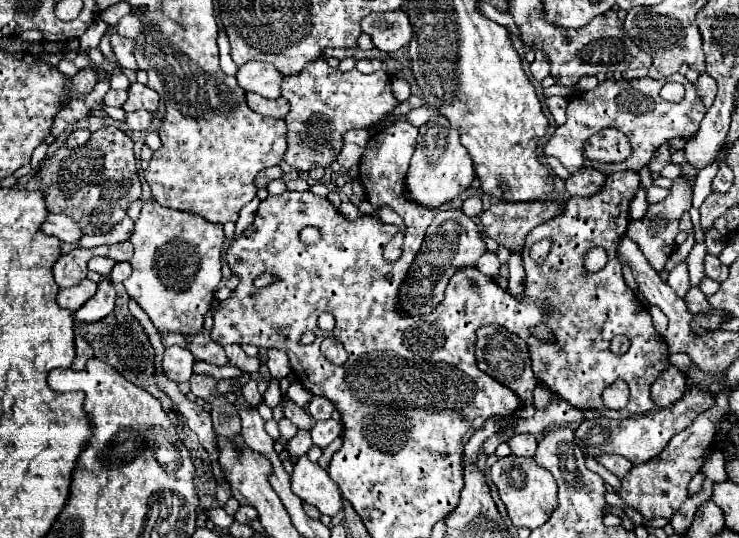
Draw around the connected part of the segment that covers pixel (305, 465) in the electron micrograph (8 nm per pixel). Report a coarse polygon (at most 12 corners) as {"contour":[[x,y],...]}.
{"contour":[[307,457],[295,461],[291,489],[323,515],[343,509],[339,487]]}

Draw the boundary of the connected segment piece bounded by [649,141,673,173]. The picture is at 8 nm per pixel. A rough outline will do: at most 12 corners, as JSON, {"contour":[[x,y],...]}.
{"contour":[[669,141],[655,151],[649,169],[661,173],[671,163]]}

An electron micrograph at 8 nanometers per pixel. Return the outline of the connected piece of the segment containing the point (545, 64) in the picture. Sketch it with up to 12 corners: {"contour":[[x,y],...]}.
{"contour":[[535,51],[531,73],[537,81],[549,75],[549,61],[541,51]]}

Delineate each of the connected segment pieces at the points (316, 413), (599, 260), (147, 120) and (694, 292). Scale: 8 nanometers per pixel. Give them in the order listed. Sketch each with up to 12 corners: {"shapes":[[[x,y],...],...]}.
{"shapes":[[[313,395],[309,415],[315,421],[331,419],[331,399]],[[601,247],[590,249],[584,259],[587,272],[597,272],[608,261]],[[149,111],[127,113],[131,131],[145,131],[153,115]],[[691,287],[685,295],[693,315],[709,313],[711,303],[701,289]]]}

